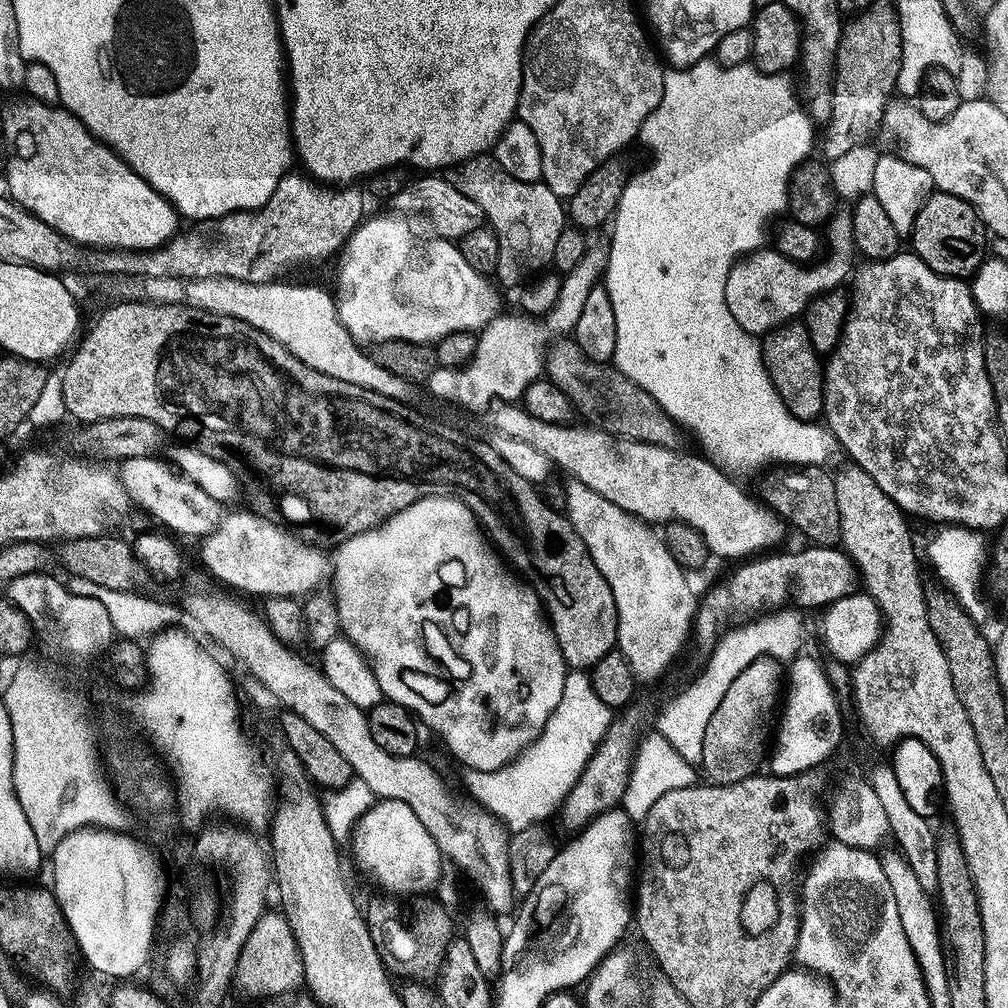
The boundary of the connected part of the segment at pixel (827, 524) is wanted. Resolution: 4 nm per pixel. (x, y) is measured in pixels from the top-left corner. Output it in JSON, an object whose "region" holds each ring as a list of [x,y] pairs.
{"region":[[[810,464],[807,466],[772,466],[763,473],[759,499],[781,520],[804,532],[805,541],[816,546],[832,546],[840,539],[840,515],[838,498],[834,494],[836,485],[833,473],[827,467]]]}

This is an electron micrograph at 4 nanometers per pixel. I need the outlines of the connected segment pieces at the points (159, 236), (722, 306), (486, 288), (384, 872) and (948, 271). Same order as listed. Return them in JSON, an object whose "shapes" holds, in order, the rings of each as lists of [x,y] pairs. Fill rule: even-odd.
{"shapes":[[[[31,98],[23,99],[18,101],[17,104],[10,105],[4,112],[4,140],[8,144],[12,144],[12,157],[8,160],[8,189],[6,189],[7,195],[11,199],[25,208],[27,212],[33,212],[42,222],[46,222],[46,226],[58,230],[58,234],[70,238],[75,244],[83,244],[85,248],[125,248],[131,252],[148,252],[153,246],[159,245],[161,242],[167,240],[168,237],[176,235],[178,231],[178,225],[176,225],[178,213],[173,208],[171,202],[162,194],[158,194],[158,190],[154,190],[154,186],[150,186],[150,182],[143,180],[103,140],[96,139],[92,135],[92,131],[77,116],[73,116],[63,106],[44,104],[42,101]]],[[[715,58],[699,60],[689,68],[672,68],[664,74],[662,102],[658,102],[658,106],[640,127],[639,139],[644,140],[645,146],[652,151],[652,161],[649,162],[648,168],[642,169],[641,172],[633,171],[629,175],[628,185],[624,187],[624,193],[616,203],[614,219],[610,224],[612,244],[607,245],[608,267],[602,277],[602,283],[607,288],[610,302],[614,306],[614,322],[618,322],[618,346],[614,366],[619,371],[624,368],[621,373],[626,374],[626,378],[631,378],[632,372],[628,372],[628,368],[640,368],[640,376],[644,376],[644,364],[648,364],[648,376],[652,376],[648,384],[652,384],[652,388],[646,389],[646,394],[650,394],[650,398],[664,400],[664,396],[672,392],[672,404],[676,404],[676,400],[684,400],[684,404],[688,404],[688,396],[696,396],[696,392],[708,392],[708,388],[744,388],[744,384],[760,384],[760,388],[764,388],[764,384],[772,384],[764,365],[761,341],[742,330],[742,326],[734,322],[734,314],[730,314],[726,306],[726,278],[737,260],[747,256],[749,252],[757,252],[765,247],[764,239],[767,236],[769,239],[770,229],[788,212],[788,184],[792,180],[792,172],[813,155],[814,121],[798,95],[797,85],[795,88],[787,78],[784,74],[762,73],[748,62],[727,68]],[[736,116],[744,116],[744,140],[740,136],[727,136],[727,132],[736,132],[740,128]]],[[[382,214],[374,218],[367,217],[362,220],[360,225],[348,236],[348,239],[342,247],[338,259],[338,270],[336,272],[336,288],[334,287],[334,301],[336,304],[336,312],[339,314],[339,320],[342,322],[345,330],[352,336],[357,343],[369,346],[373,342],[388,341],[392,339],[400,341],[410,341],[418,344],[435,344],[441,338],[449,336],[456,332],[478,332],[484,328],[496,315],[501,313],[500,296],[497,290],[490,284],[492,283],[487,277],[476,272],[470,267],[468,261],[461,253],[459,245],[452,240],[447,240],[444,237],[432,236],[431,239],[424,240],[414,233],[406,230],[403,222],[405,220],[396,214],[388,216]]],[[[376,802],[356,824],[351,855],[363,875],[373,876],[389,893],[428,892],[437,887],[442,873],[442,857],[426,828],[408,805],[401,802]]],[[[936,190],[926,198],[922,210],[918,210],[918,218],[914,218],[910,243],[911,251],[922,258],[930,270],[943,276],[968,278],[986,259],[984,251],[987,248],[989,251],[990,233],[970,202],[949,192]]]]}

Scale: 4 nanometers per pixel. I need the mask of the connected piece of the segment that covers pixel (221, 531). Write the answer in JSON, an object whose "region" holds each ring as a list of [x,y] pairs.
{"region":[[[250,510],[225,513],[214,531],[201,539],[200,558],[205,568],[232,588],[263,598],[292,598],[317,589],[330,570],[329,557],[288,533],[275,521]]]}

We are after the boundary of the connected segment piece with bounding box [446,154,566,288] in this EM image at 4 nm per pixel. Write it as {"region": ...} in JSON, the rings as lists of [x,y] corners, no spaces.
{"region":[[[488,154],[458,161],[447,169],[446,178],[450,186],[454,186],[454,190],[466,194],[470,202],[480,207],[487,227],[496,233],[500,251],[498,279],[500,278],[506,287],[512,288],[515,284],[522,283],[527,276],[535,277],[537,273],[544,270],[539,268],[549,267],[552,264],[554,246],[558,246],[558,234],[562,234],[562,230],[566,227],[566,204],[561,197],[554,194],[554,190],[550,190],[550,186],[546,186],[543,182],[531,184],[518,182],[518,178],[510,178],[510,174],[506,174],[506,170],[502,170],[502,166],[498,166],[496,159]]]}

